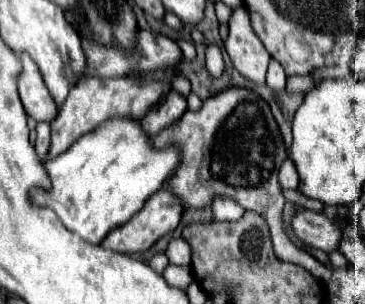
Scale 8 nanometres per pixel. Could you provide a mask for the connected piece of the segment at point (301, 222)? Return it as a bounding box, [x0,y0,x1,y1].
[293,210,345,254]

